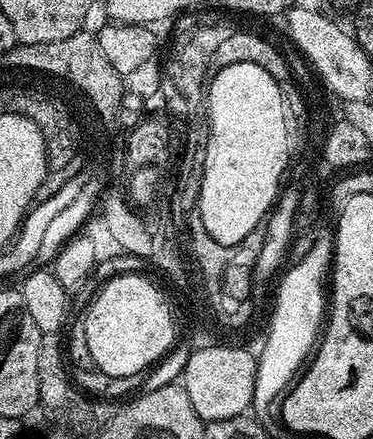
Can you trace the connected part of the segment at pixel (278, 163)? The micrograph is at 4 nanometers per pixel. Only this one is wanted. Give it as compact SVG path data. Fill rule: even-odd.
M231 64L216 71L208 83L207 141L204 145L200 206L204 227L224 248L239 245L257 225L260 227L279 198L279 191L283 186L281 177L287 174L287 167L291 162L291 130L283 114L283 100L282 83L263 72L259 64Z

